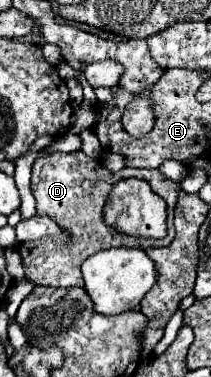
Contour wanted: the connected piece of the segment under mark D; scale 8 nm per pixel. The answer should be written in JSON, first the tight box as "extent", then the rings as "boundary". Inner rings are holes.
{"extent":[16,151,182,287],"boundary":[[[84,151],[74,153],[54,153],[48,157],[40,157],[32,165],[32,183],[34,183],[34,199],[36,199],[36,211],[38,215],[46,215],[54,219],[58,225],[66,227],[72,233],[72,243],[68,247],[58,249],[50,241],[38,241],[38,243],[22,243],[16,247],[18,255],[22,257],[22,267],[26,271],[26,279],[34,285],[52,285],[52,287],[82,287],[82,273],[80,265],[84,259],[94,255],[100,249],[114,247],[118,239],[118,247],[166,247],[174,239],[174,205],[178,195],[182,193],[182,185],[164,177],[158,169],[134,169],[124,167],[122,171],[114,173],[104,167],[100,159],[90,159]],[[128,177],[140,177],[146,179],[152,189],[166,201],[168,205],[168,237],[166,239],[140,239],[140,237],[128,237],[128,235],[116,235],[114,229],[106,227],[102,219],[102,207],[106,201],[106,193],[110,191],[110,185],[120,179]]]}

